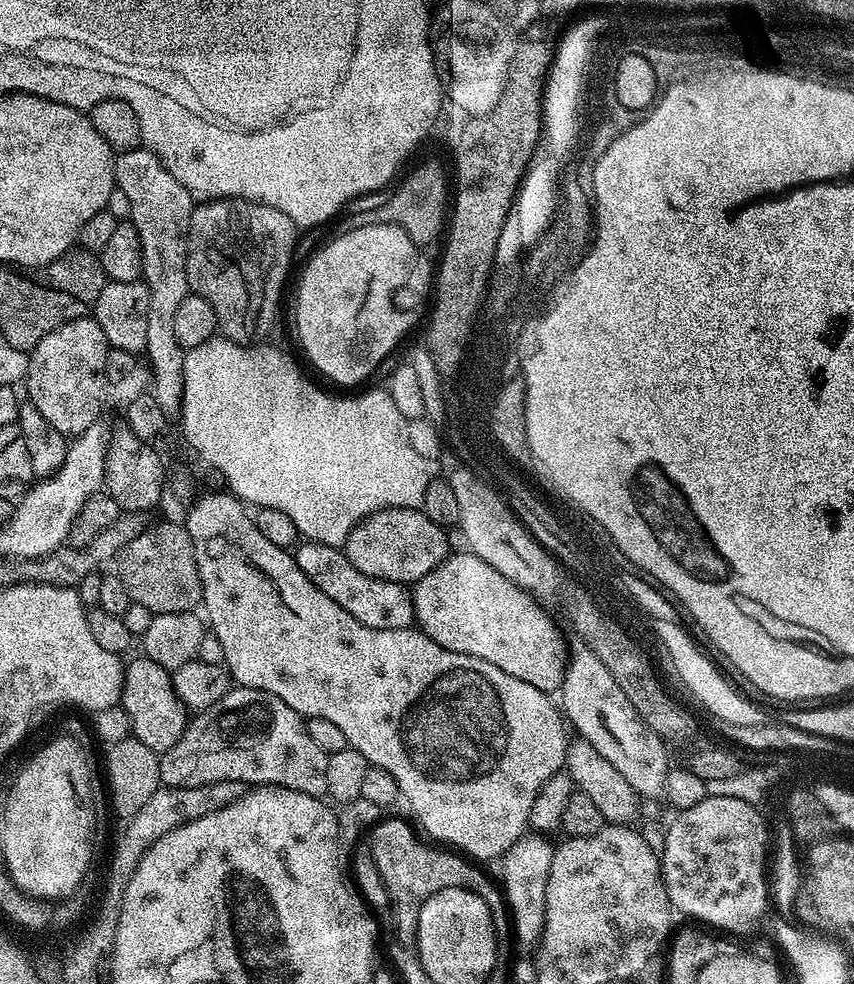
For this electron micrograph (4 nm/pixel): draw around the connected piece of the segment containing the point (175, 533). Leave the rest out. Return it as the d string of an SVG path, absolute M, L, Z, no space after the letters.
M164 524L161 528L146 530L130 546L126 546L118 557L118 575L128 587L134 604L146 606L154 614L171 612L191 612L201 607L204 599L204 586L200 577L200 567L196 561L196 547L190 538L187 527L180 524Z

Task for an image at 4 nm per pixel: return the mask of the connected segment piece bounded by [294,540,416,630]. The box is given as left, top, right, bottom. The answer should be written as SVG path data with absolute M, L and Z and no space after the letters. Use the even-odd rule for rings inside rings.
M317 540L301 543L295 549L294 555L306 578L310 578L310 582L314 582L314 586L318 586L318 590L322 590L326 598L334 598L334 602L338 602L338 606L342 606L346 614L358 618L358 622L378 630L413 627L416 602L413 593L405 585L362 574L362 570L350 563L339 547L319 544Z

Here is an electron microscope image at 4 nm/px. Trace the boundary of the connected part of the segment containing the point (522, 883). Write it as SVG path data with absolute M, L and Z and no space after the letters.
M525 834L521 836L520 840L516 842L508 852L505 852L502 857L502 865L504 864L504 869L502 869L500 872L501 878L504 879L504 884L502 883L502 895L506 901L506 907L510 913L510 924L511 927L514 929L514 936L516 932L516 940L524 948L535 949L537 945L539 945L540 936L544 932L544 915L546 914L546 884L548 882L548 879L550 878L550 866L552 865L552 853L554 851L553 845L548 845L547 842L544 840L547 839L545 839L545 837L540 834Z

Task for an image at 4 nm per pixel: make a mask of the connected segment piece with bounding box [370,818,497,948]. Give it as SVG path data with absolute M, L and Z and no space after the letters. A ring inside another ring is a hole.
M384 818L370 832L372 860L376 863L376 872L380 875L380 880L384 883L389 898L392 899L396 928L400 931L399 943L406 948L416 947L416 927L420 914L416 909L416 896L425 896L429 899L434 894L438 894L438 890L447 888L465 888L466 890L476 888L476 894L484 892L484 896L492 896L492 891L497 887L493 881L488 881L476 869L479 867L475 863L469 862L463 855L452 850L441 850L431 843L423 844L416 837L417 829L413 828L404 820ZM431 846L437 849L431 848ZM439 850L444 852L439 852Z

